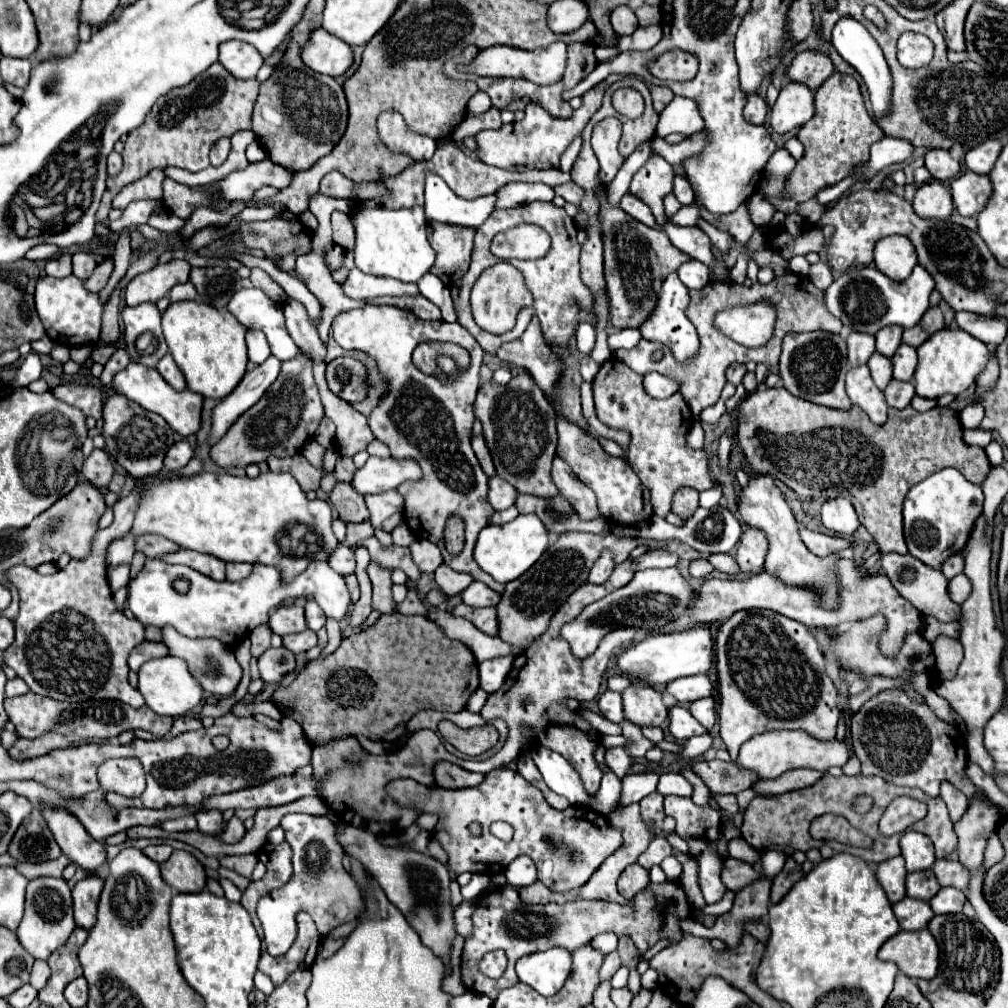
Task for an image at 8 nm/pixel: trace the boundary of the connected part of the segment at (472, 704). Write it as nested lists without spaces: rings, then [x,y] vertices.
[[[478,689],[476,693],[472,693],[472,697],[470,697],[470,701],[468,701],[468,705],[466,705],[466,709],[468,711],[474,711],[474,713],[478,713],[480,709],[482,709],[482,705],[486,703],[486,693],[482,691],[482,689]]]

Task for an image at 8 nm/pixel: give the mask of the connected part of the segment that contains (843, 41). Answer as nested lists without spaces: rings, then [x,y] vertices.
[[[844,17],[838,21],[838,25],[834,25],[832,29],[832,43],[838,51],[838,55],[850,63],[862,77],[862,81],[866,83],[866,89],[870,93],[870,101],[872,101],[872,111],[876,117],[886,117],[892,113],[892,105],[890,105],[890,99],[892,99],[892,75],[890,75],[890,69],[888,69],[888,63],[882,55],[882,49],[878,47],[878,43],[874,41],[874,37],[868,33],[868,29],[858,23],[856,19],[852,17]]]

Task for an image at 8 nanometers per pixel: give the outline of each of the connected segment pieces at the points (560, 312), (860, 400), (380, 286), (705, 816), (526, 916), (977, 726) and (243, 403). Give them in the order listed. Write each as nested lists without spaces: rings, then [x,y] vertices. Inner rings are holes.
[[[534,201],[534,203],[526,203],[522,207],[516,207],[516,209],[496,209],[490,219],[476,229],[476,239],[474,239],[474,253],[472,253],[472,263],[468,267],[468,271],[464,273],[462,279],[458,279],[452,287],[452,297],[454,297],[454,307],[456,307],[456,313],[458,313],[458,323],[462,327],[466,327],[472,337],[480,343],[480,347],[488,353],[496,353],[498,347],[506,341],[514,341],[518,339],[524,329],[528,327],[530,319],[536,315],[542,323],[542,333],[544,333],[544,339],[552,345],[552,347],[562,347],[566,349],[568,345],[568,339],[574,335],[576,327],[580,321],[590,321],[594,323],[594,299],[592,293],[588,291],[588,287],[584,287],[582,279],[580,279],[580,263],[578,263],[578,257],[580,257],[580,243],[576,241],[576,227],[572,223],[572,219],[566,215],[564,209],[558,209],[554,207],[552,203],[546,203],[546,201]],[[520,223],[534,223],[534,225],[542,225],[542,229],[546,229],[546,233],[550,235],[552,239],[552,247],[550,251],[542,257],[542,259],[534,259],[534,261],[518,261],[518,267],[516,269],[520,273],[524,273],[524,281],[526,281],[526,287],[532,291],[532,297],[534,297],[534,303],[532,307],[524,307],[520,309],[518,313],[518,319],[516,319],[516,325],[514,329],[502,333],[502,335],[494,335],[494,333],[488,333],[484,329],[480,329],[476,323],[474,323],[474,317],[472,317],[472,311],[470,311],[470,289],[472,285],[476,283],[476,279],[480,277],[480,273],[492,265],[496,265],[500,259],[494,257],[490,253],[490,241],[510,229],[510,227],[516,227]]]
[[[868,365],[852,367],[846,373],[846,393],[852,401],[852,405],[858,405],[860,409],[866,411],[866,415],[870,417],[872,423],[876,423],[876,425],[886,423],[888,405],[884,401],[884,393],[872,383]]]
[[[358,269],[350,271],[350,277],[342,285],[342,289],[352,299],[368,299],[368,297],[380,297],[380,295],[416,295],[418,293],[418,287],[414,283],[382,279],[376,275],[366,275]]]
[[[668,795],[664,797],[664,813],[666,817],[672,817],[676,821],[676,833],[690,845],[690,857],[694,857],[698,861],[700,867],[700,887],[704,893],[706,903],[714,903],[720,901],[722,895],[726,893],[724,883],[720,881],[720,871],[722,871],[722,859],[716,853],[716,843],[720,839],[720,813],[716,809],[712,809],[710,805],[694,805],[692,799],[688,797],[678,797],[678,795]]]
[[[678,881],[650,885],[646,891],[638,893],[632,899],[634,909],[622,907],[618,903],[584,901],[584,899],[566,901],[562,905],[558,905],[558,903],[548,903],[542,907],[540,905],[524,905],[518,897],[518,891],[510,889],[510,887],[486,891],[474,903],[476,903],[476,909],[472,913],[472,935],[468,939],[464,939],[462,957],[460,957],[460,975],[462,975],[462,983],[470,991],[486,995],[490,999],[496,999],[502,989],[518,983],[514,965],[524,955],[530,955],[536,951],[546,951],[550,947],[564,947],[568,951],[576,951],[604,931],[614,931],[616,935],[632,937],[638,951],[644,953],[662,937],[680,941],[682,931],[678,927],[678,921],[684,917],[690,917],[690,905],[688,905],[686,893]],[[494,949],[506,951],[506,957],[508,957],[506,973],[498,981],[484,977],[476,969],[476,959],[482,959],[484,953],[494,951]]]
[[[980,515],[974,523],[974,529],[970,533],[970,539],[966,547],[962,549],[964,557],[964,575],[972,583],[972,593],[962,605],[962,633],[960,633],[960,643],[964,647],[964,661],[960,663],[958,675],[952,681],[942,681],[940,685],[936,683],[934,691],[944,697],[952,709],[964,719],[968,725],[970,733],[966,737],[966,751],[968,759],[976,765],[980,765],[986,773],[992,769],[992,759],[984,749],[982,743],[982,729],[986,721],[1000,711],[1002,699],[1004,699],[1004,679],[1000,673],[1000,661],[1002,661],[1002,649],[1004,649],[1004,637],[1000,629],[996,627],[994,613],[992,613],[992,599],[990,599],[990,543],[986,537],[986,517]]]
[[[268,357],[262,365],[258,365],[254,371],[248,371],[242,379],[242,383],[222,399],[220,405],[214,407],[212,413],[212,443],[222,439],[222,435],[228,431],[228,427],[244,413],[248,411],[258,399],[264,395],[264,391],[276,381],[280,373],[280,361],[274,357]]]

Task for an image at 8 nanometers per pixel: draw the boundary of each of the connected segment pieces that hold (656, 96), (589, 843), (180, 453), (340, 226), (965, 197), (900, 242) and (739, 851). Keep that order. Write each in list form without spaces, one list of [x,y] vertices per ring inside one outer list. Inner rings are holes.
[[[650,85],[650,93],[652,93],[652,101],[654,101],[654,109],[662,113],[662,109],[674,99],[674,93],[670,91],[662,91],[662,87],[654,87]]]
[[[508,767],[490,771],[484,783],[470,789],[430,789],[412,779],[396,779],[386,787],[386,791],[400,805],[416,807],[426,813],[438,813],[440,821],[432,831],[432,837],[436,837],[446,849],[450,857],[448,865],[456,875],[470,869],[486,875],[502,873],[518,855],[528,855],[538,867],[538,881],[550,887],[550,891],[570,893],[578,891],[578,887],[590,879],[602,861],[622,847],[620,831],[610,827],[602,815],[580,807],[556,811],[546,803],[534,785],[526,783],[518,771]],[[494,821],[506,821],[514,827],[512,841],[500,841],[490,833],[490,825]],[[472,823],[480,823],[480,835],[472,835]]]
[[[182,439],[178,443],[174,443],[170,447],[170,451],[166,453],[166,459],[164,459],[164,467],[170,469],[170,471],[176,471],[176,469],[182,469],[188,465],[188,461],[194,457],[194,447]]]
[[[334,211],[332,213],[332,229],[334,229],[334,243],[344,247],[346,251],[354,249],[354,227],[350,223],[350,217],[346,213]]]
[[[966,171],[964,175],[952,181],[950,191],[952,191],[954,207],[958,209],[958,213],[964,217],[974,217],[986,207],[992,195],[992,183],[988,175]]]
[[[892,235],[876,243],[874,263],[876,263],[876,269],[886,273],[890,279],[904,281],[918,261],[916,261],[916,251],[912,243],[902,235]]]
[[[736,837],[730,841],[730,857],[742,859],[754,867],[760,865],[760,853],[754,851],[754,847],[750,847],[742,837]]]

